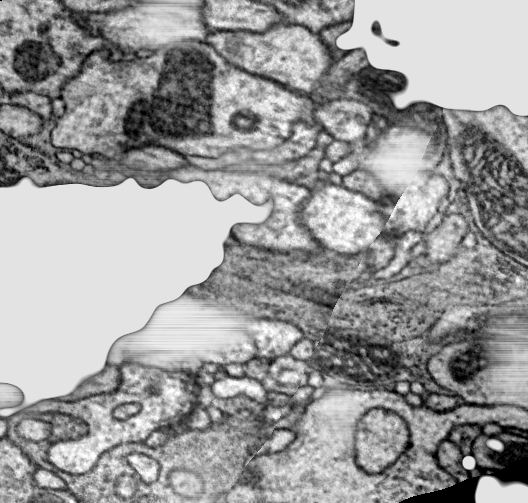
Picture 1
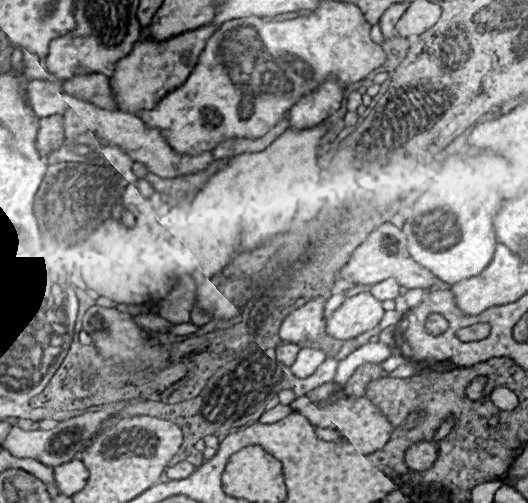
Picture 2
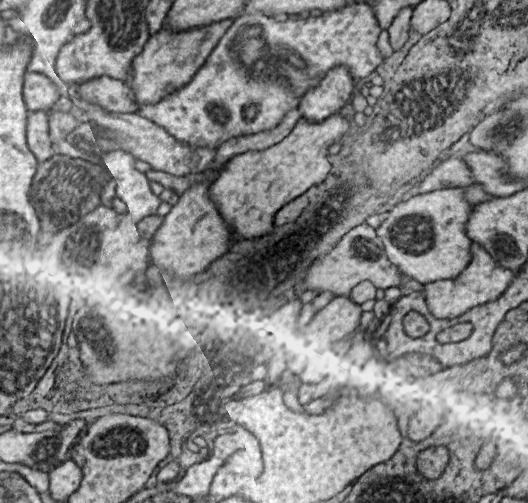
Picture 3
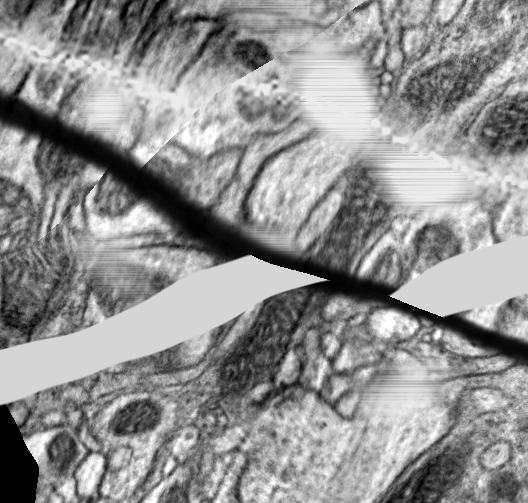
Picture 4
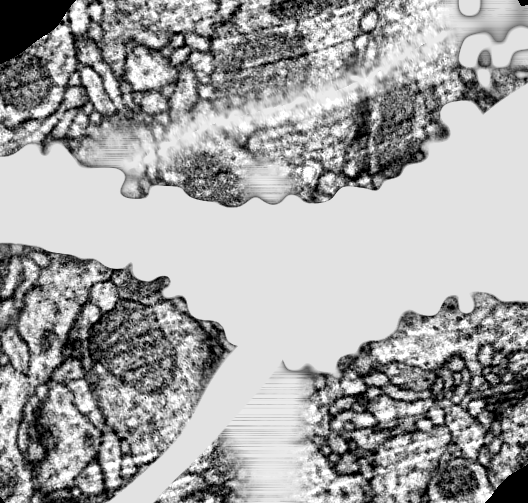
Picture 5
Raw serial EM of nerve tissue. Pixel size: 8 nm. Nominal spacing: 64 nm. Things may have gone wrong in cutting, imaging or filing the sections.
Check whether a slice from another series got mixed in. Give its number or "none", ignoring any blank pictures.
5

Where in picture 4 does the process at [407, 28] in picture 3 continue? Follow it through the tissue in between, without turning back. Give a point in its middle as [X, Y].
[413, 41]

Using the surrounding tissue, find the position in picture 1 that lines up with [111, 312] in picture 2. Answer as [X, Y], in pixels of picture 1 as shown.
[438, 230]

